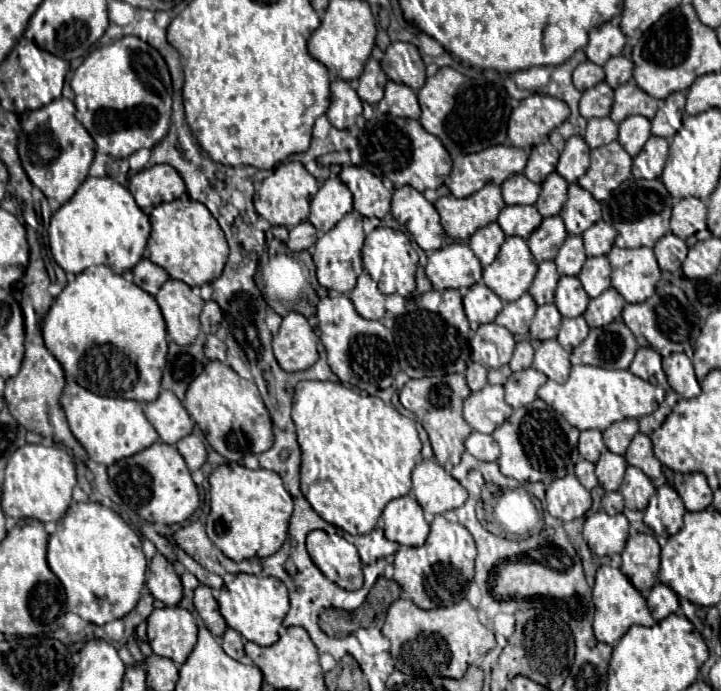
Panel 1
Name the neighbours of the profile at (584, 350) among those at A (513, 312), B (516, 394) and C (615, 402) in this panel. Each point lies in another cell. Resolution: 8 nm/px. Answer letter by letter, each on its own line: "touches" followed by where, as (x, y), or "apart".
A: apart
B: apart
C: touches (599, 366)

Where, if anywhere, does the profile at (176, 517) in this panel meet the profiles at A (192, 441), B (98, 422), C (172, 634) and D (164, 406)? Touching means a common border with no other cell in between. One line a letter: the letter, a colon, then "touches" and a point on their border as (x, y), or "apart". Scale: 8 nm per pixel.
A: touches (183, 459)
B: touches (133, 453)
C: apart
D: touches (166, 443)

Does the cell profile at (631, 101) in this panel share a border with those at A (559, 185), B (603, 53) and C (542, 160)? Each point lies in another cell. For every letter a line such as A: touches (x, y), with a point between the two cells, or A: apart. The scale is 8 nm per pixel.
A: apart
B: apart
C: apart

